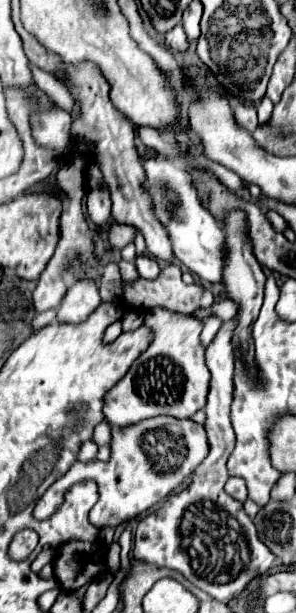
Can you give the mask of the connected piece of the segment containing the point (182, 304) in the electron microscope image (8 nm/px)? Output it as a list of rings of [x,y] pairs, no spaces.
[[[174,263],[174,265],[168,265],[160,271],[160,275],[152,281],[148,279],[136,279],[136,281],[130,281],[130,283],[122,283],[122,303],[128,307],[128,309],[154,309],[154,307],[164,307],[168,311],[174,311],[174,313],[192,313],[194,309],[200,309],[200,307],[210,307],[214,303],[214,295],[210,289],[194,283],[194,285],[184,285],[182,279],[180,279],[180,267]]]

